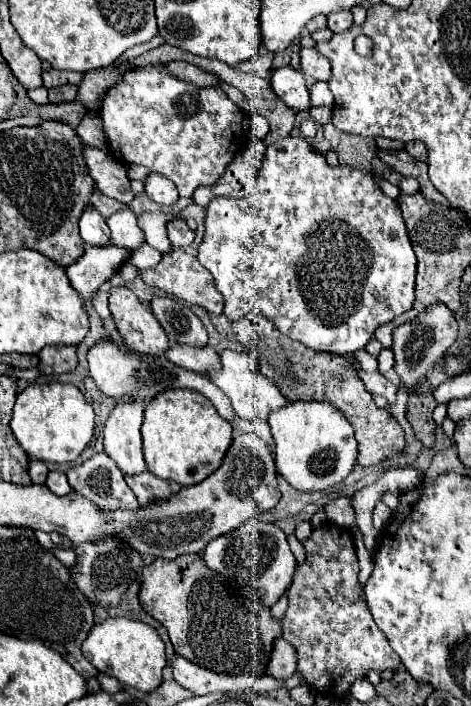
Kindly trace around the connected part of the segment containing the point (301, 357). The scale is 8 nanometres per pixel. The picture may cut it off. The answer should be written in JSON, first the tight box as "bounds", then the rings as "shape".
{"bounds":[232,316,404,466],"shape":[[[246,316],[240,322],[232,322],[232,332],[236,340],[256,358],[260,372],[264,372],[272,382],[276,382],[280,386],[280,392],[288,400],[296,402],[324,398],[336,408],[340,408],[342,414],[346,414],[346,418],[356,430],[358,462],[362,466],[374,466],[384,458],[396,456],[404,448],[404,432],[400,424],[388,410],[380,410],[374,404],[374,398],[366,392],[350,356],[324,354],[308,346],[296,344],[294,340],[288,340],[280,330],[276,330],[276,326],[272,326],[266,318],[252,320],[250,316]]]}

